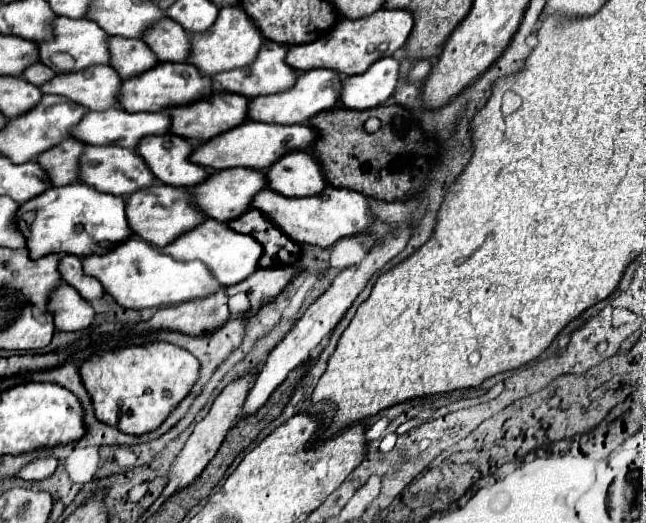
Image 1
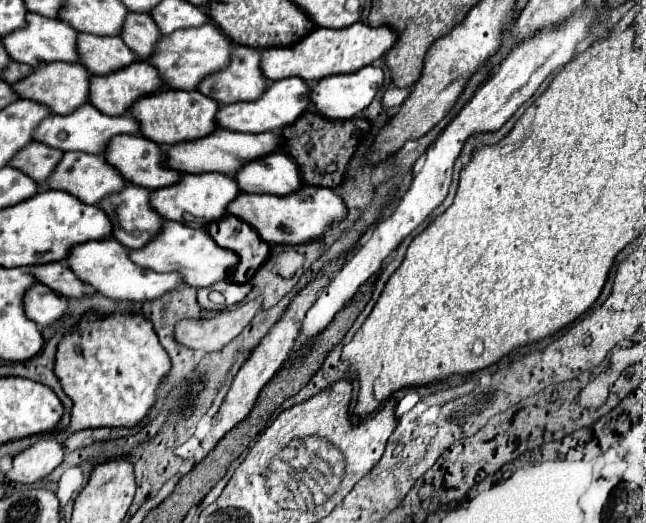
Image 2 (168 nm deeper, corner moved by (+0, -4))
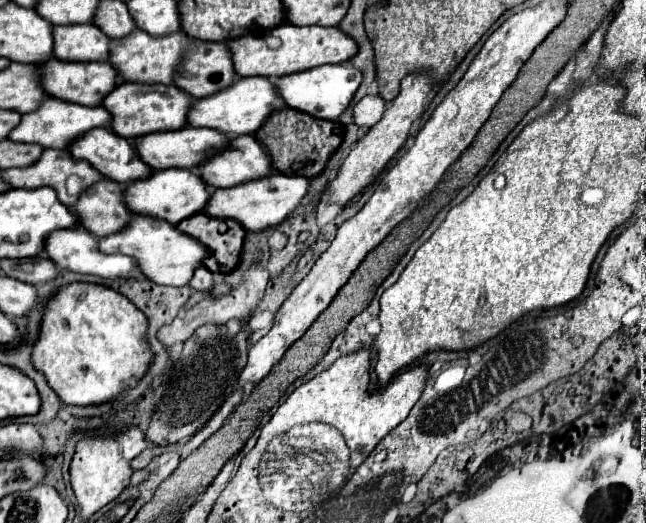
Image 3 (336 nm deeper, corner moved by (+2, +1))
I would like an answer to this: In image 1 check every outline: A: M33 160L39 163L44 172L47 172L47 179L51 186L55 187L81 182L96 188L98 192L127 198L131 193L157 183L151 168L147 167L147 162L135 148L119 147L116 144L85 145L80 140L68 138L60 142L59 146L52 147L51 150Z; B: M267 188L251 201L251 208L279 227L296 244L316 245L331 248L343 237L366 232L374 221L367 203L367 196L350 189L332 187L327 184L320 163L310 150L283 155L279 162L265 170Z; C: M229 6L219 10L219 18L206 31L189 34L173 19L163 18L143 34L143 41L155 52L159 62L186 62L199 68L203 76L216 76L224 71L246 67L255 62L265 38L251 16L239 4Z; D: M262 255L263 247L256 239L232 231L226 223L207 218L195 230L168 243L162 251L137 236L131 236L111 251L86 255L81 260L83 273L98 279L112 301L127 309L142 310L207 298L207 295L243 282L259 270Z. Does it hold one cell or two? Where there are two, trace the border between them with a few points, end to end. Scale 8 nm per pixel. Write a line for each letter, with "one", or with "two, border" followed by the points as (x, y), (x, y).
A: two, border (85, 145), (78, 159), (79, 181)
B: two, border (327, 184), (318, 194), (308, 196), (287, 196), (271, 188), (266, 188)
C: two, border (190, 34), (190, 55), (184, 61)
D: two, border (161, 251), (179, 260), (199, 260), (223, 287)

